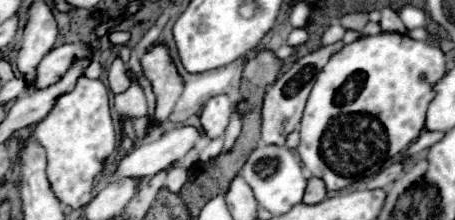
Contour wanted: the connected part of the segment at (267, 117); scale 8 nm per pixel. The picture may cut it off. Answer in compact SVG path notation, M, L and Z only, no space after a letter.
M337 42L337 44L331 44L331 46L323 46L303 58L297 58L293 62L293 66L283 72L265 92L265 98L263 98L263 108L261 108L261 140L265 144L277 144L277 146L283 146L287 136L299 126L299 120L301 120L301 114L303 114L303 108L305 108L305 102L307 102L307 96L313 88L313 82L315 82L315 76L319 74L319 70L327 64L327 60L343 48L343 42Z

